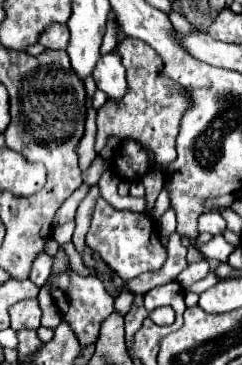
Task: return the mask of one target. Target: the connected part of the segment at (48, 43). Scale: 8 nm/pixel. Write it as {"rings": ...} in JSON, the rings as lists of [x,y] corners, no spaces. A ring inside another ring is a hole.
{"rings":[[[51,24],[39,36],[39,44],[45,48],[67,48],[67,26],[65,24]]]}

